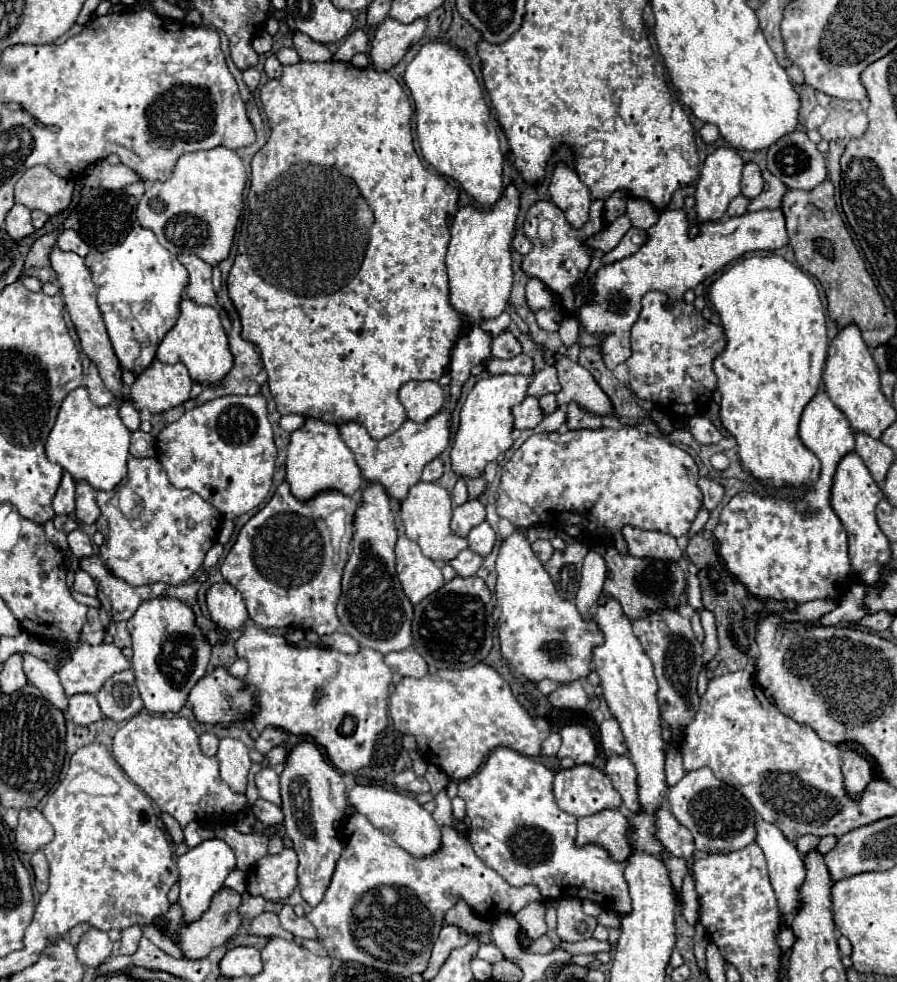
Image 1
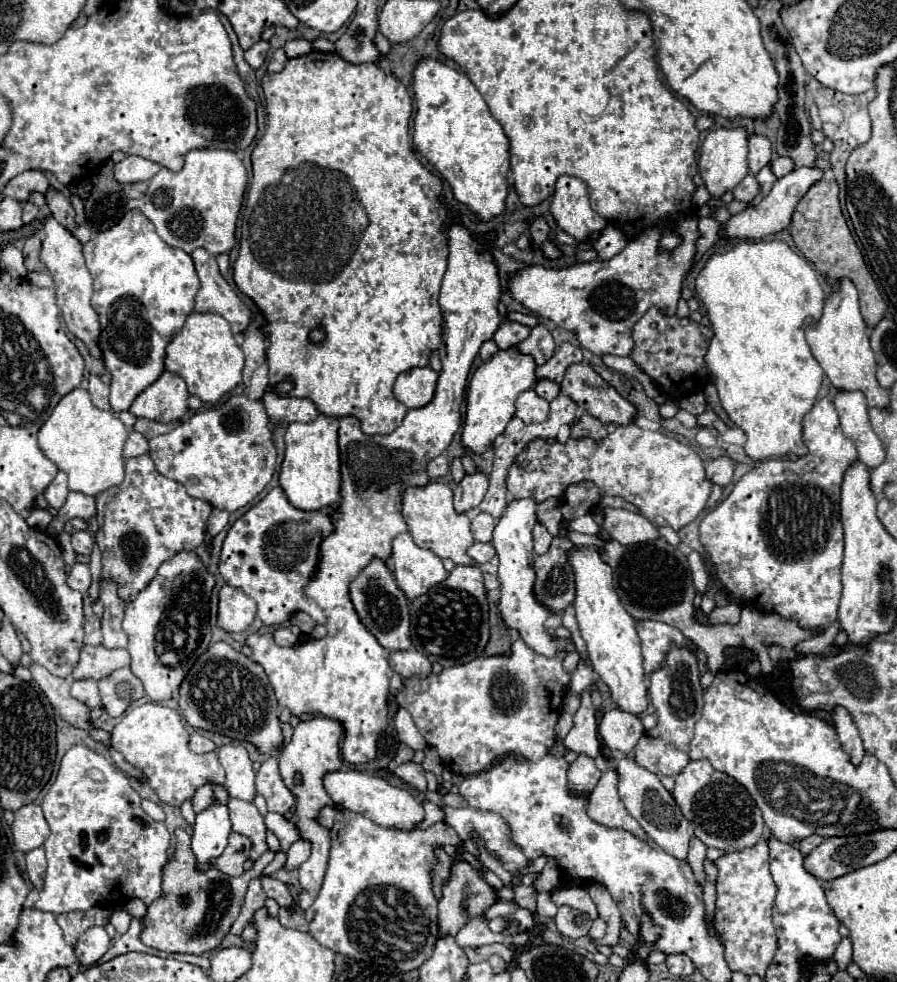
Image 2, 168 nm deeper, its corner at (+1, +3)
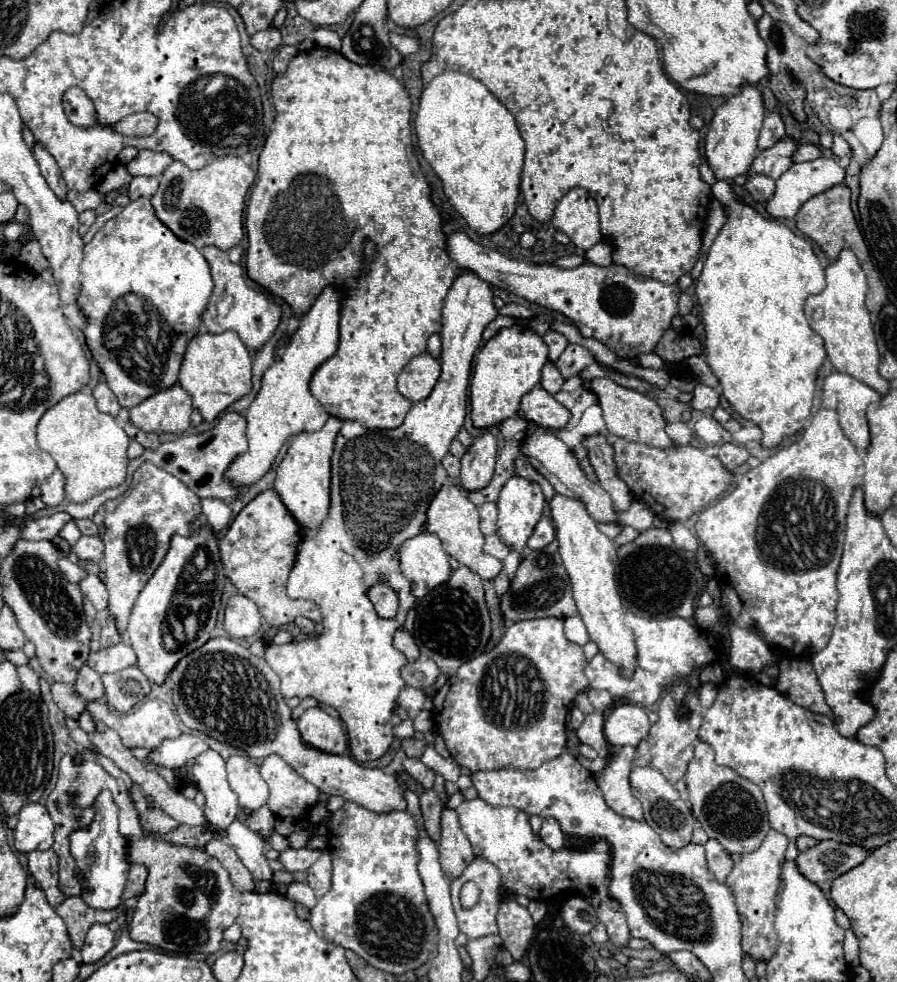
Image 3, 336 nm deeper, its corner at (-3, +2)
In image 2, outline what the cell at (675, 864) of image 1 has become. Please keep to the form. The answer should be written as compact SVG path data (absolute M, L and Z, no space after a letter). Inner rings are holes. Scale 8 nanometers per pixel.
M614 770L604 772L600 782L590 794L588 802L588 816L596 820L598 824L604 824L606 828L624 828L626 832L632 832L636 838L650 844L648 834L642 830L642 826L626 812L618 792L616 792L618 776Z

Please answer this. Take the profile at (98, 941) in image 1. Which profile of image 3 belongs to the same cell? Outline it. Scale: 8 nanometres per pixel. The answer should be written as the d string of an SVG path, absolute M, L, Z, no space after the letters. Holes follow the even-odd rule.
M92 925L86 935L86 943L82 947L82 959L84 963L96 963L112 947L114 947L114 931L110 931L106 925Z

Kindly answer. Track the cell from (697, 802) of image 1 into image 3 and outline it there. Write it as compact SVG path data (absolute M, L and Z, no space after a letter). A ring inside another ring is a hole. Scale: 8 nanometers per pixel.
M698 741L694 757L688 763L686 785L690 791L690 803L694 817L702 823L708 837L714 837L730 853L752 853L764 841L770 825L762 799L762 791L752 781L740 777L734 769L718 765L714 761L714 749L706 741Z

